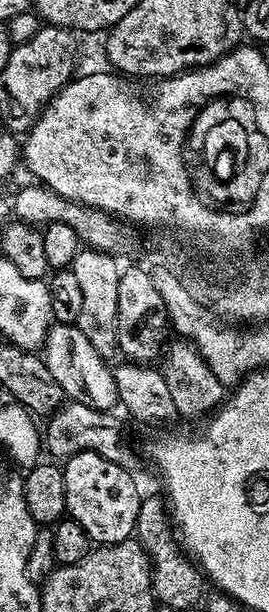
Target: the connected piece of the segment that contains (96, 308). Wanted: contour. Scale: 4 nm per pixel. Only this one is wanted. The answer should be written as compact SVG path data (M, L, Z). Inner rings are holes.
M83 247L75 255L71 268L83 294L83 308L79 311L76 325L79 327L79 331L83 331L83 335L87 335L91 347L95 347L95 351L99 351L102 359L113 363L116 362L115 359L118 360L121 351L119 347L119 279L122 266L117 265L116 259L109 253L112 252L101 247Z

